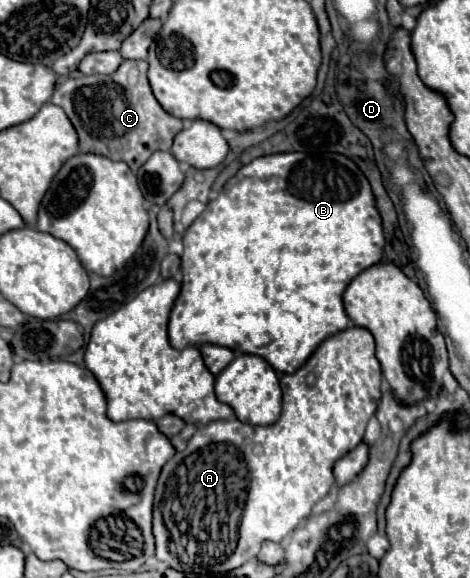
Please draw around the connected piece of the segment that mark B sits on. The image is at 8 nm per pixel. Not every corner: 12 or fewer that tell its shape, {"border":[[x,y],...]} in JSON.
{"border":[[343,154],[261,156],[183,236],[169,342],[295,372],[383,260]]}

